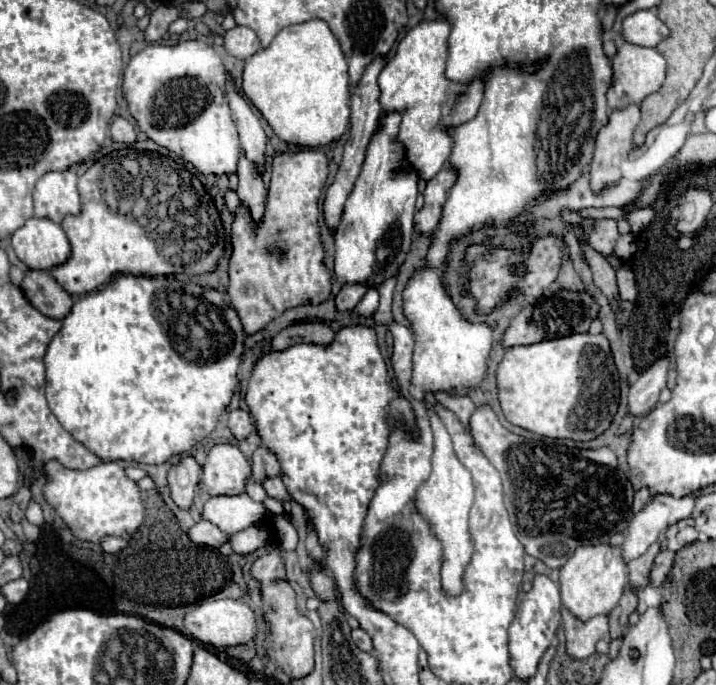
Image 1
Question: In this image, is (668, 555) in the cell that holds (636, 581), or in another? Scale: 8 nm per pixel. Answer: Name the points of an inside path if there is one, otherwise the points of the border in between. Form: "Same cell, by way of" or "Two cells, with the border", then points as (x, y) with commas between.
Two cells, with the border (651, 586), (651, 571), (654, 567), (655, 559), (658, 557), (658, 554), (662, 551), (663, 548)

